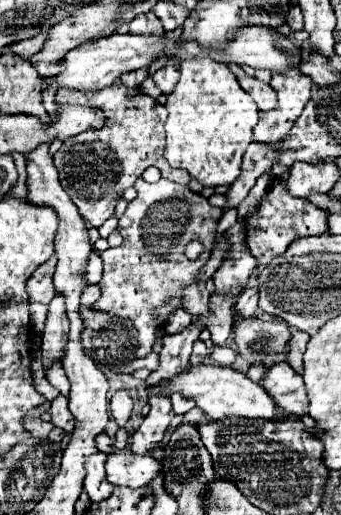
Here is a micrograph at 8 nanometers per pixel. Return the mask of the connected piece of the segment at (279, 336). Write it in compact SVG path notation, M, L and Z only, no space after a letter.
M235 317L233 319L235 345L249 363L279 359L287 351L291 329L277 317L267 319Z

